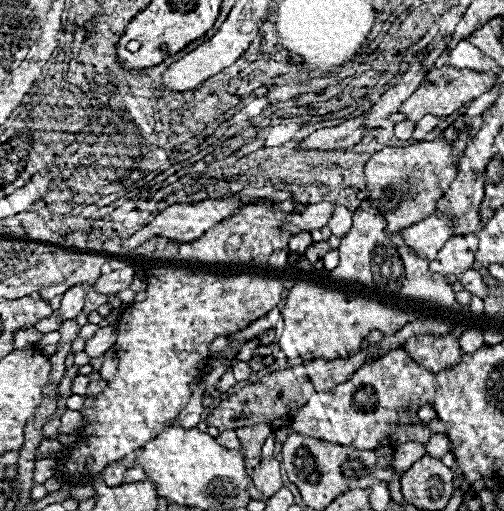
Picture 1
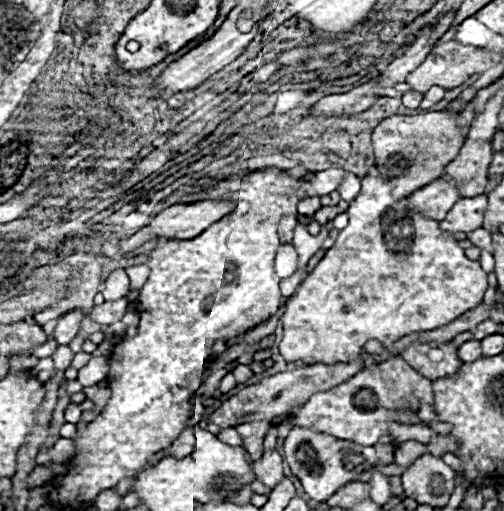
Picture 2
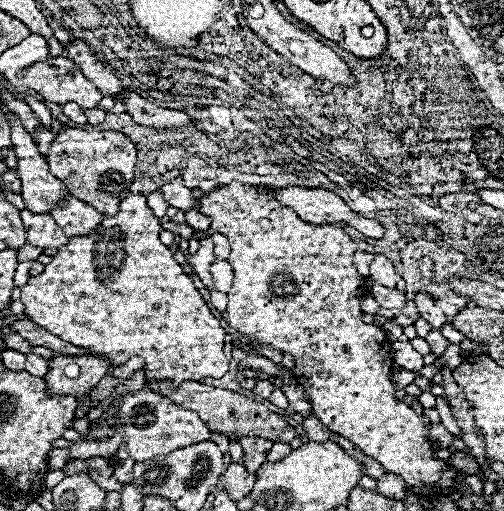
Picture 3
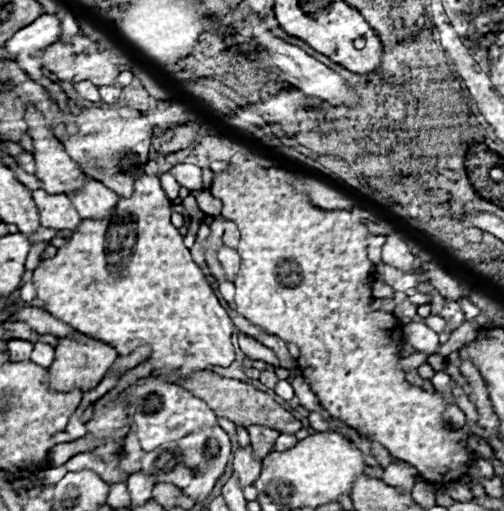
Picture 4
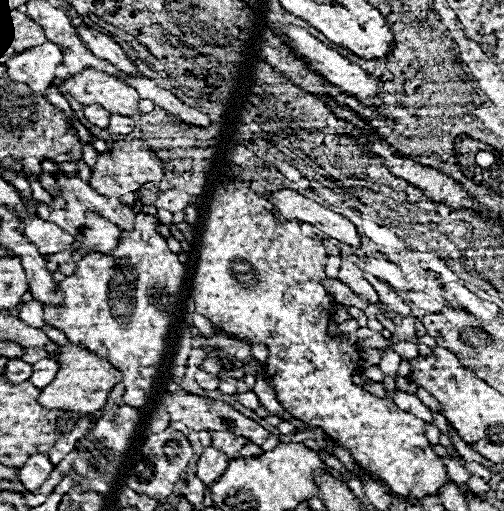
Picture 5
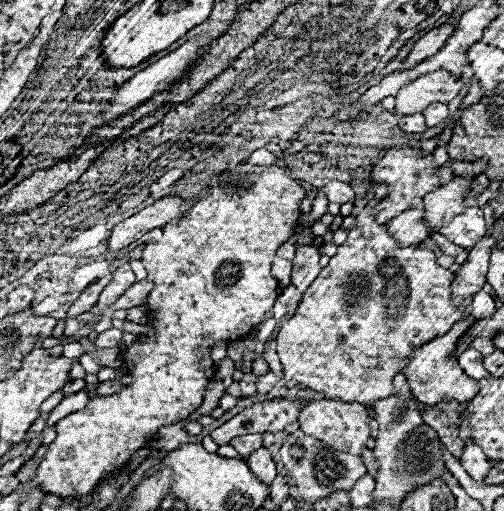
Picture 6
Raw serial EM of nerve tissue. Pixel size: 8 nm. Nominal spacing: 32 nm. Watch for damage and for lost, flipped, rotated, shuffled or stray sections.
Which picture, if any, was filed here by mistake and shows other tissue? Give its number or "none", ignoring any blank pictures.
none

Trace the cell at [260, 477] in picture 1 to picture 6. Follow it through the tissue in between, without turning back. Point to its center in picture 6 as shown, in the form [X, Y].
[261, 463]

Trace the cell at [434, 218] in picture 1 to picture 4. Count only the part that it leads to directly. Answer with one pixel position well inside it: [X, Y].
[94, 200]

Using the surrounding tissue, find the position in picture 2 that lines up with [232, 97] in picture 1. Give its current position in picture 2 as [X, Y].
[232, 95]

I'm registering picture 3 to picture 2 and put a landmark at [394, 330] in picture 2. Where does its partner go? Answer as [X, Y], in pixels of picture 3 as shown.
[113, 346]

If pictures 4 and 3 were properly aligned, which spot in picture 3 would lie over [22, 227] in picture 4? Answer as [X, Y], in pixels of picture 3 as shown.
[10, 245]

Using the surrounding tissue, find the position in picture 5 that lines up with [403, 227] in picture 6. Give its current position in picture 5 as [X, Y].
[108, 235]

